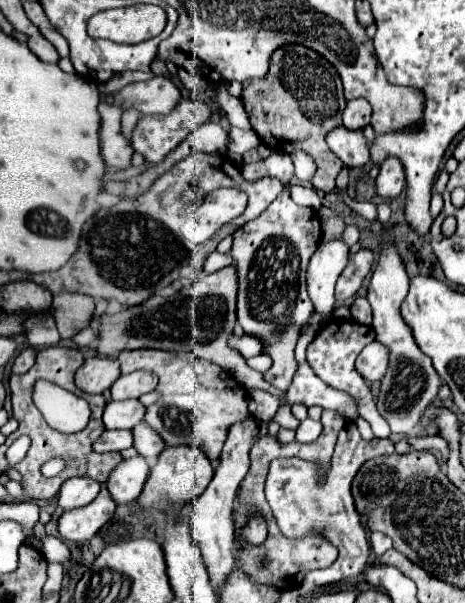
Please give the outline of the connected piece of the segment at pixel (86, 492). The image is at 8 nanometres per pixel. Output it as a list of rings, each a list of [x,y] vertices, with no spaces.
[[[68,478],[60,492],[58,492],[58,506],[64,510],[72,510],[72,508],[80,508],[90,504],[100,492],[100,482],[92,480],[92,478]]]

